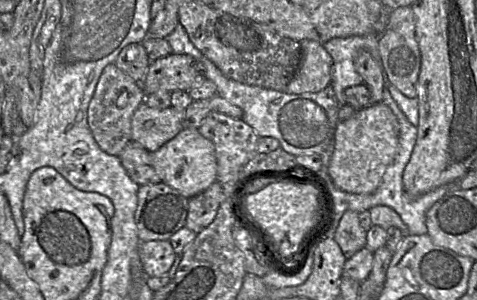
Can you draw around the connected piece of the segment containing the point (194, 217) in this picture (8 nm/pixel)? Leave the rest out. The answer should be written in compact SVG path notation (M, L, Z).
M216 181L204 192L188 200L185 227L197 234L203 231L213 222L225 200L222 184Z

